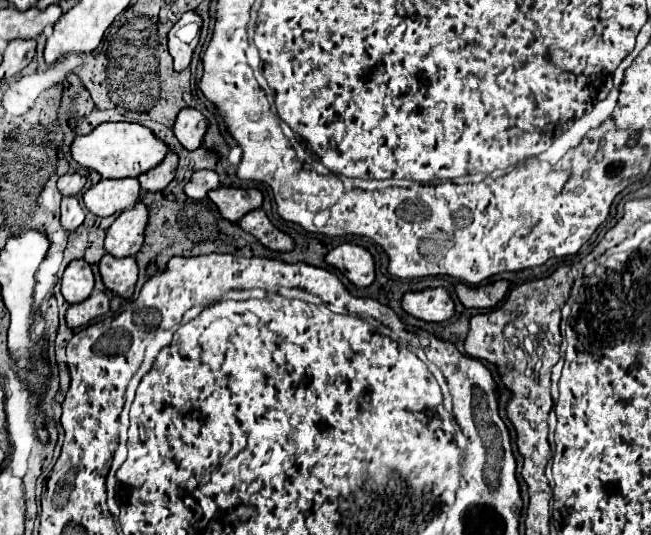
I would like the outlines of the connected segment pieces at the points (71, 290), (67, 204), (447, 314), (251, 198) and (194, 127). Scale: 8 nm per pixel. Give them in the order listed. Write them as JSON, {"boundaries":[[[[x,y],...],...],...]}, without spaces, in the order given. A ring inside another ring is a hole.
{"boundaries":[[[[73,260],[61,278],[61,294],[69,304],[87,300],[93,292],[93,272],[85,260]]],[[[65,196],[61,200],[61,226],[65,230],[73,232],[83,224],[83,218],[85,218],[85,212],[83,212],[79,200],[75,196]]],[[[433,288],[423,292],[407,292],[401,298],[401,308],[419,320],[425,322],[445,322],[453,316],[455,304],[449,298],[445,288]]],[[[217,188],[209,190],[207,198],[217,206],[219,214],[231,222],[239,222],[239,218],[263,204],[263,196],[257,188]]],[[[195,108],[181,110],[173,124],[173,134],[185,150],[197,150],[201,146],[205,132],[207,132],[207,120]]]]}

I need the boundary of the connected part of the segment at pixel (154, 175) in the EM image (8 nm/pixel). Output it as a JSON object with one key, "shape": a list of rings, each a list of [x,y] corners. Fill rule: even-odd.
{"shape":[[[169,152],[169,156],[165,156],[165,160],[161,160],[161,164],[157,164],[157,168],[143,172],[137,180],[143,190],[159,192],[161,188],[165,188],[173,180],[175,170],[177,170],[177,154]]]}

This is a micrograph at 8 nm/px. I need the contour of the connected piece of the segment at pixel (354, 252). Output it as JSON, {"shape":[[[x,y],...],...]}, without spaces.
{"shape":[[[341,244],[333,248],[327,256],[325,262],[337,270],[341,270],[351,284],[357,288],[365,288],[375,280],[375,266],[371,254],[355,244]]]}

